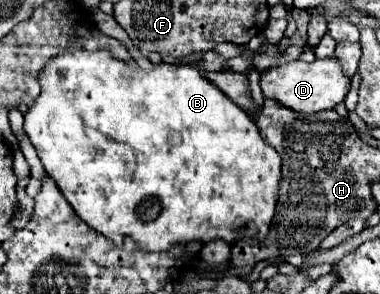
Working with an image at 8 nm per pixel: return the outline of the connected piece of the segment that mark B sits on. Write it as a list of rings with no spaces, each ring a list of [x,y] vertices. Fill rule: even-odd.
[[[72,51],[54,57],[48,67],[38,75],[42,93],[30,111],[24,117],[24,131],[30,137],[38,157],[46,169],[46,173],[56,181],[58,189],[78,213],[82,221],[86,221],[94,231],[102,233],[104,237],[112,239],[116,245],[124,243],[124,237],[136,241],[142,251],[164,251],[172,245],[184,245],[192,241],[208,243],[212,239],[224,239],[228,245],[238,241],[264,241],[268,235],[268,227],[272,223],[272,215],[276,209],[276,191],[280,187],[280,169],[282,161],[280,155],[260,137],[258,127],[248,117],[244,109],[234,105],[218,87],[214,87],[204,73],[196,65],[170,65],[162,63],[156,65],[152,71],[144,71],[134,67],[134,63],[122,63],[114,59],[108,51]]]

